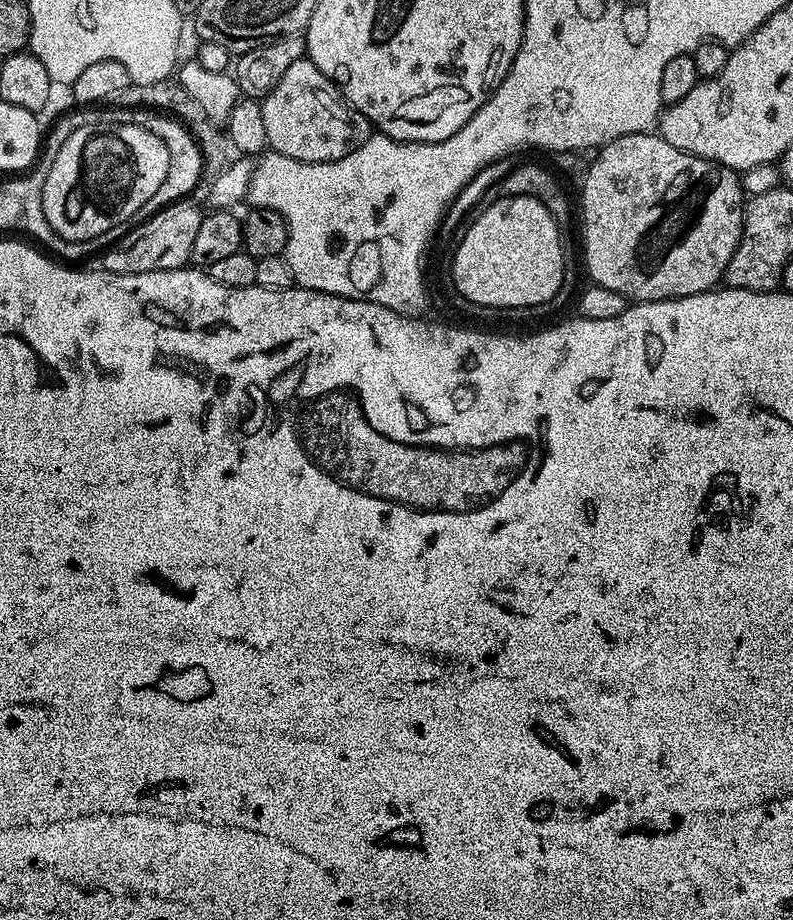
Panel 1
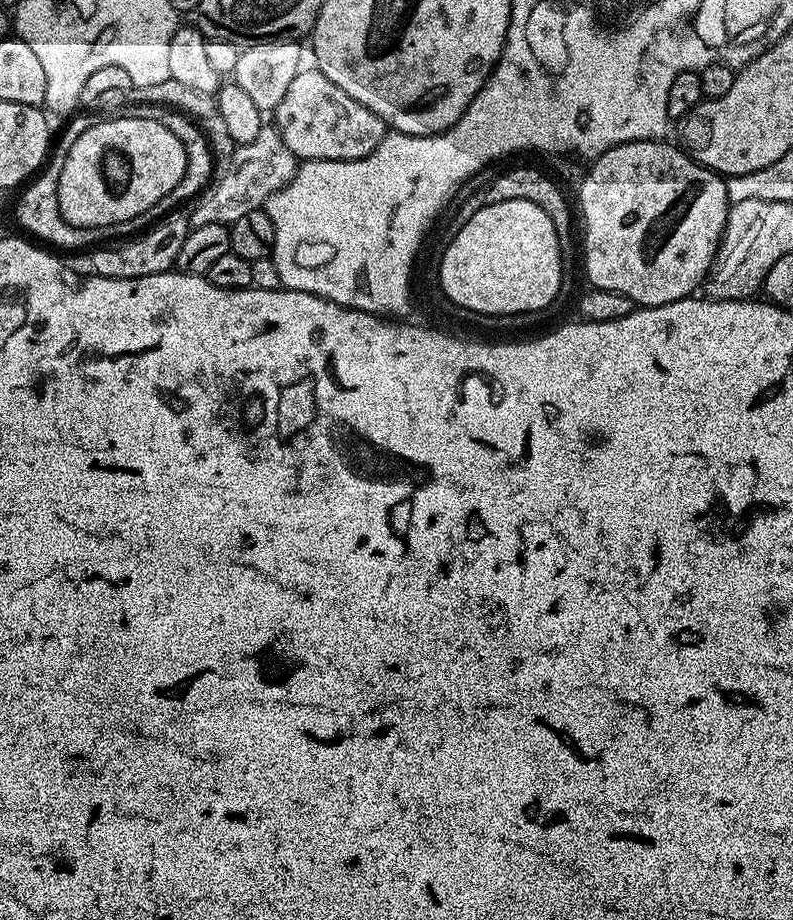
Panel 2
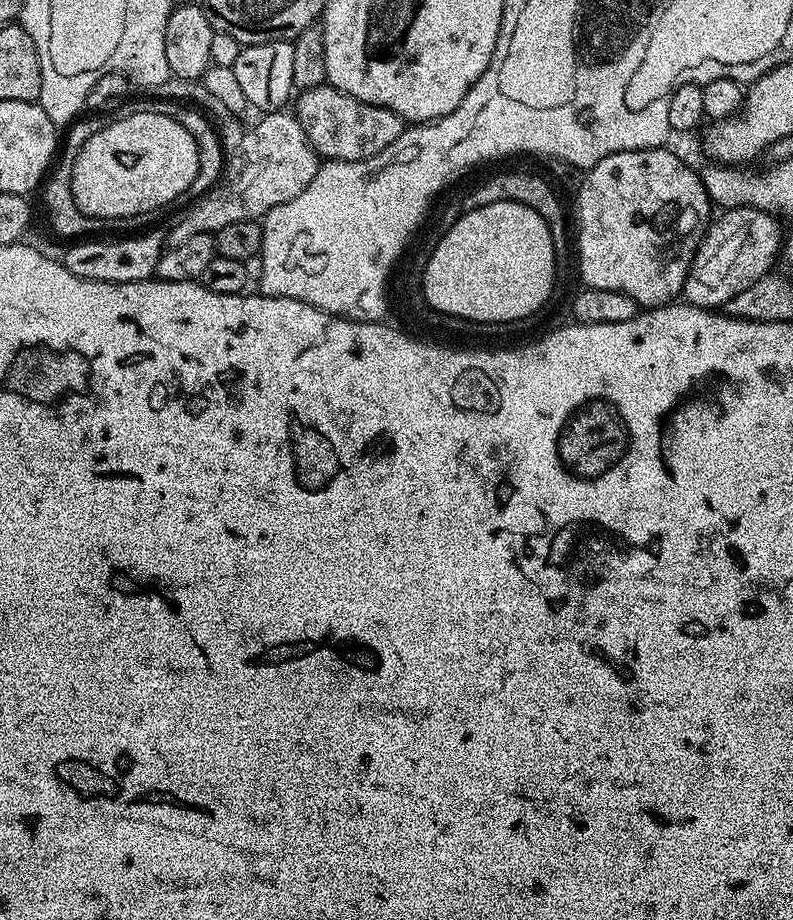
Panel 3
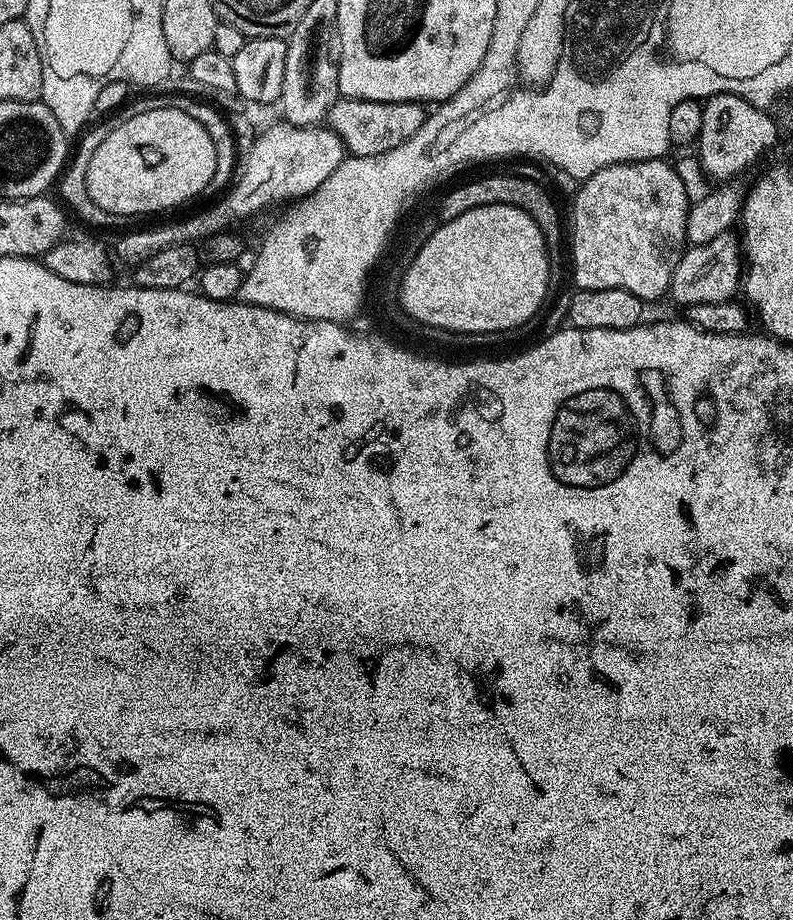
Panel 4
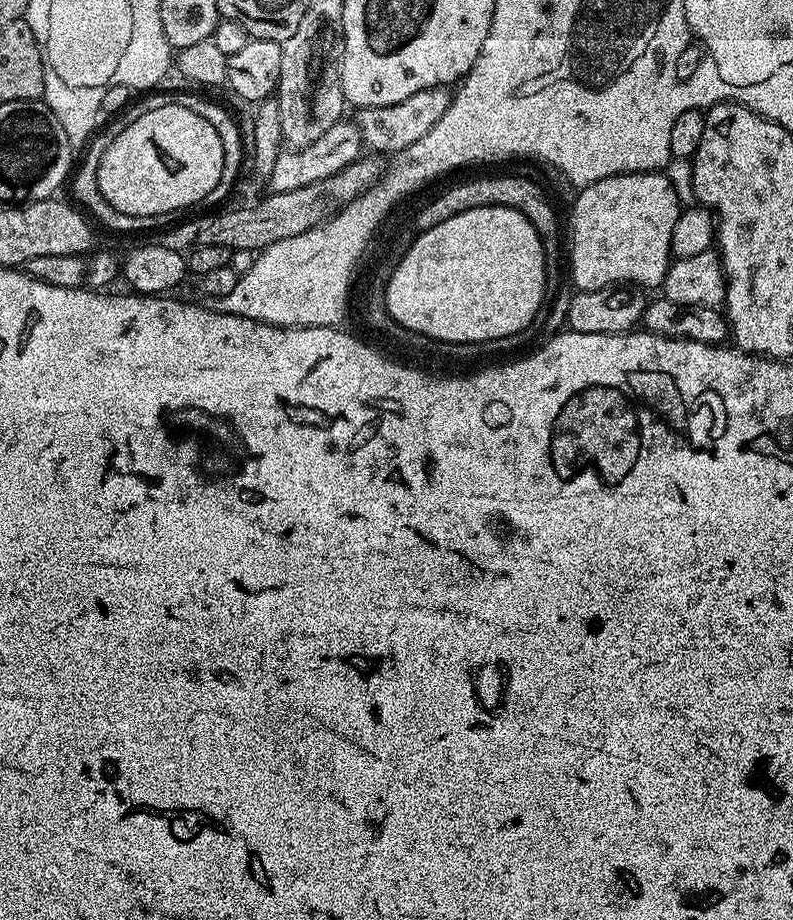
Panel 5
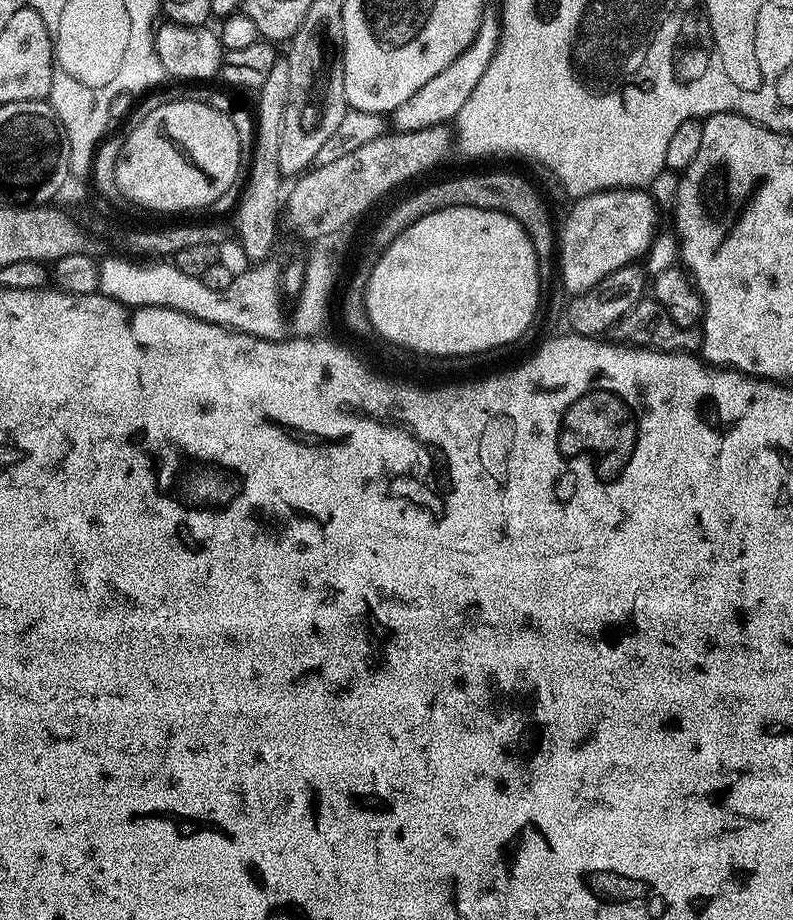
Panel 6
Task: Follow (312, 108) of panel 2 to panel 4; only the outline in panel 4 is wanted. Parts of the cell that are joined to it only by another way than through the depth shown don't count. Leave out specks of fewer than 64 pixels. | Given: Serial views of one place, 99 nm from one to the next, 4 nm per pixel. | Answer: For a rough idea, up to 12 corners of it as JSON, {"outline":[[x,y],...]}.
{"outline":[[337,98],[326,124],[351,155],[386,154],[421,103]]}

